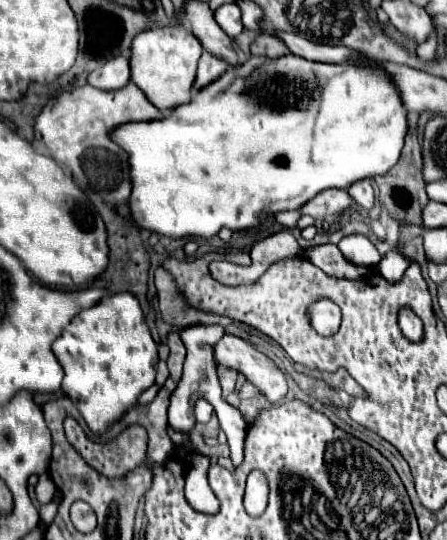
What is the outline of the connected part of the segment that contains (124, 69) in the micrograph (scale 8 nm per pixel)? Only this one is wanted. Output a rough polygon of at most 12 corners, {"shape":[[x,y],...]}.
{"shape":[[121,54],[89,74],[99,90],[129,82],[129,56]]}

